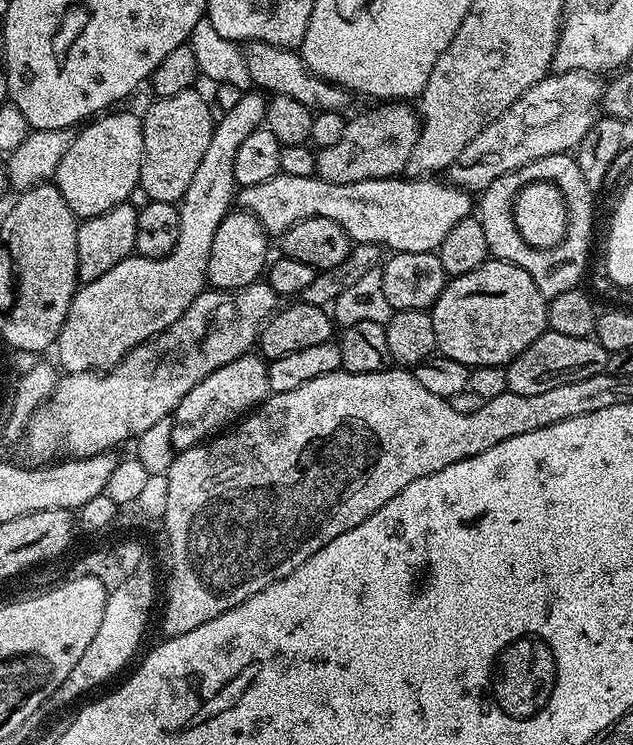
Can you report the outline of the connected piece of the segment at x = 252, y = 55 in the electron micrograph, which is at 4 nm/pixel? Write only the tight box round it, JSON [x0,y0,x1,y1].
[242,38,350,112]

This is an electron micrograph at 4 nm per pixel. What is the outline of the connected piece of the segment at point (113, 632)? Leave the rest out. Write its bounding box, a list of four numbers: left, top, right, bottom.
[36,558,157,721]

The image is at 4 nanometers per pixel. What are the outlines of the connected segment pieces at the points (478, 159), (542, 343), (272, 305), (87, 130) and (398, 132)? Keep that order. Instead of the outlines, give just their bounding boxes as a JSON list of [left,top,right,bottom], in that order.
[[447,72,605,194],[507,330,609,394],[22,282,281,462],[54,110,144,218],[316,102,420,183]]

